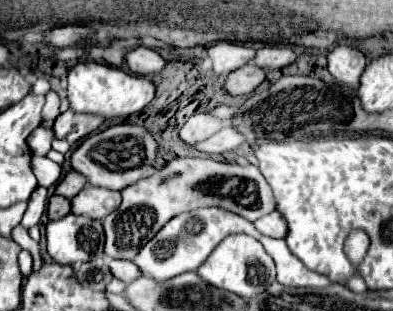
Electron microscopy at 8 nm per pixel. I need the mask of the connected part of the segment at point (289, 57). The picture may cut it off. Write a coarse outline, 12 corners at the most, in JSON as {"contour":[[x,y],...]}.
{"contour":[[262,46],[254,64],[276,70],[292,64],[298,54],[290,46]]}

